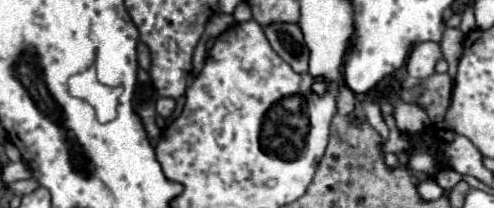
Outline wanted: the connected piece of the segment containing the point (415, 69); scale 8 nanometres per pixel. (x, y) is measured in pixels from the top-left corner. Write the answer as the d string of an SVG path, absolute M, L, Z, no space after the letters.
M418 43L408 59L408 75L412 79L426 79L434 73L434 65L442 59L440 43Z

